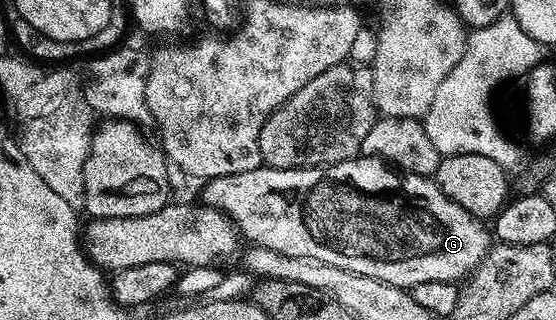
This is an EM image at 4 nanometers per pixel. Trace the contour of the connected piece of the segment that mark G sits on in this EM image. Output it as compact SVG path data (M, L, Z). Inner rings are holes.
M359 155L352 161L317 169L263 167L236 175L212 177L205 185L201 200L213 209L221 209L255 246L289 257L320 259L332 267L368 275L401 289L411 290L416 283L461 282L481 266L492 248L487 226L485 229L482 226L485 224L464 211L460 203L452 203L452 199L440 191L437 180L403 173L380 157Z

